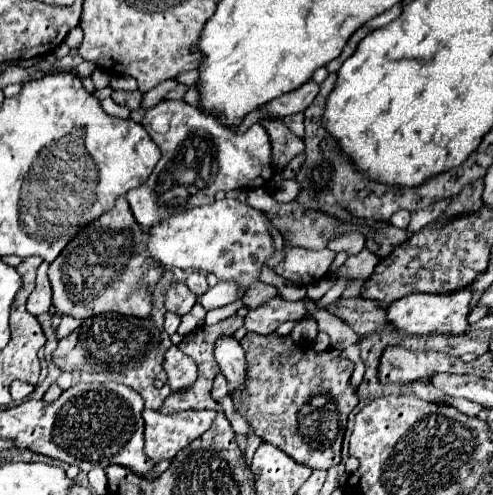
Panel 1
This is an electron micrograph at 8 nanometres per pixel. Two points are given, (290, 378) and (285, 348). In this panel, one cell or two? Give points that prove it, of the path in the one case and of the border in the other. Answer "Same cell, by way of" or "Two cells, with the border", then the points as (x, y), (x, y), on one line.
Same cell, by way of (287, 365)

